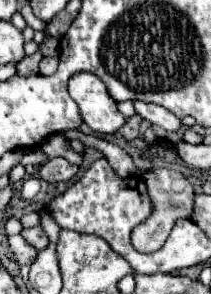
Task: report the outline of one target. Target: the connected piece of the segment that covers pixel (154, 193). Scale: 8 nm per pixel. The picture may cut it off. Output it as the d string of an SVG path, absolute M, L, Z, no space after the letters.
M154 168L142 174L142 180L148 188L148 196L152 202L152 214L142 222L140 226L134 228L132 232L132 244L138 252L156 252L164 246L166 238L170 236L174 224L178 220L192 220L194 212L194 188L192 184L176 170L166 170L166 168Z

